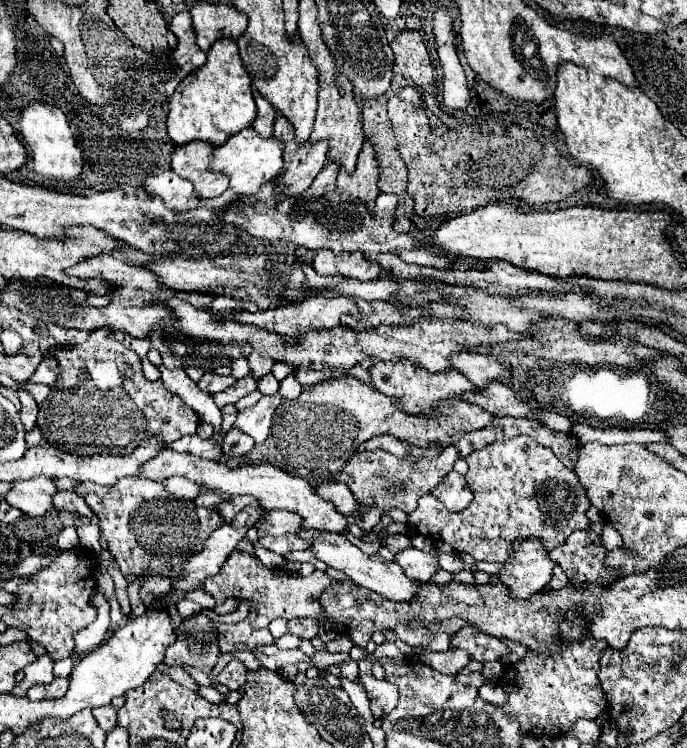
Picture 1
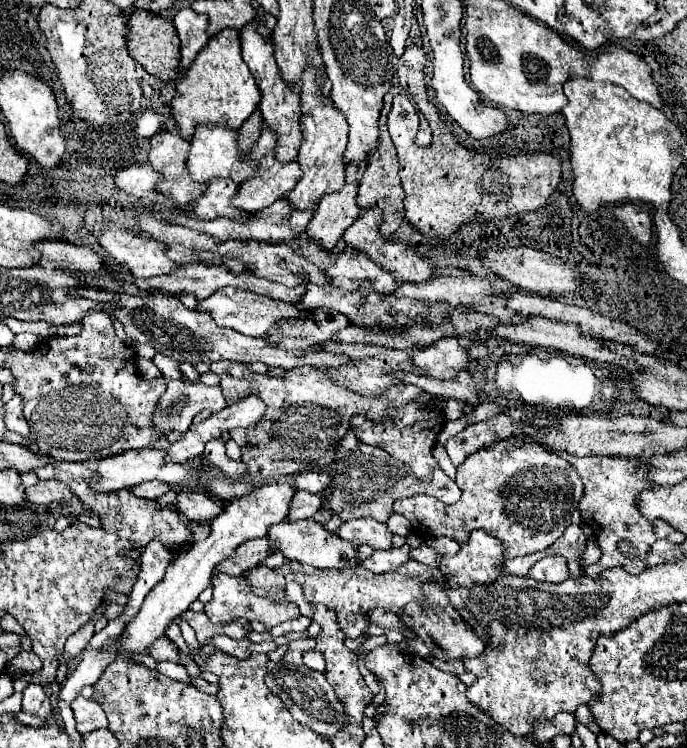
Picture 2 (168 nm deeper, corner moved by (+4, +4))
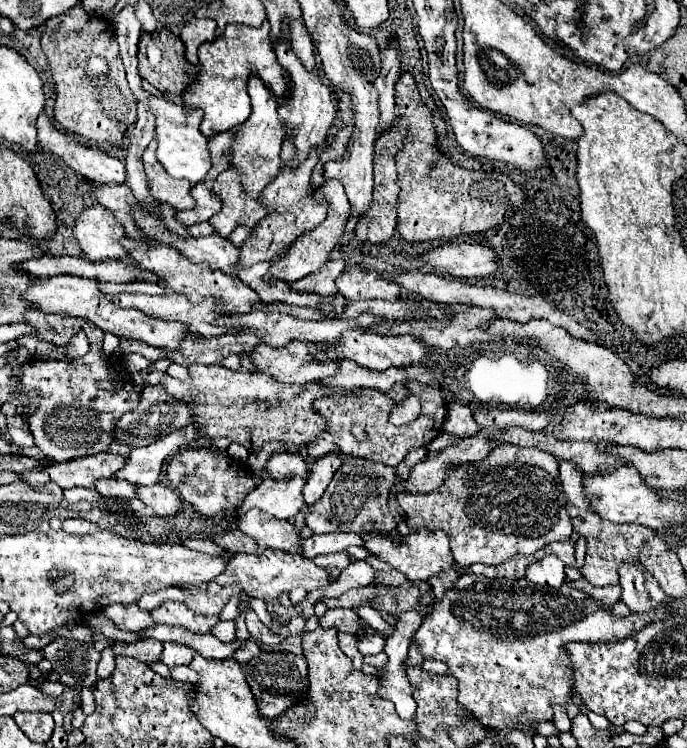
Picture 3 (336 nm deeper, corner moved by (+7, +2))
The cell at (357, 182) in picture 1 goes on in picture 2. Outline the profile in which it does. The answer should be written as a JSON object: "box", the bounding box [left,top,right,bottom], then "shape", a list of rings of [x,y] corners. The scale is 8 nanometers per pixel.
{"box":[306,164,360,252],"shape":[[[348,164],[344,188],[340,192],[326,194],[320,200],[320,204],[306,228],[308,240],[318,242],[326,252],[332,252],[338,238],[360,216],[360,208],[356,204],[356,194],[358,194],[358,166]]]}

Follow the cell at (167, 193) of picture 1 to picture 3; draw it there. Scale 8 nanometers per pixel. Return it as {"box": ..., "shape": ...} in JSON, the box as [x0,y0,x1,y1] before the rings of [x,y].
{"box":[39,112,125,184],"shape":[[[41,112],[39,118],[39,144],[49,148],[53,154],[61,156],[75,172],[91,182],[99,184],[125,184],[125,164],[105,152],[83,148],[69,136],[57,132],[53,122]]]}

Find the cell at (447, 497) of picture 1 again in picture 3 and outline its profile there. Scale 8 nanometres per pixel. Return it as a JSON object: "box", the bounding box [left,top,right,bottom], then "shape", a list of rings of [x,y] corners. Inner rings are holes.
{"box":[315,381,447,466],"shape":[[[417,381],[410,382],[409,392],[421,398],[419,400],[421,402],[421,414],[408,425],[399,427],[389,422],[389,412],[395,408],[395,400],[391,400],[388,396],[373,389],[355,391],[355,394],[349,396],[347,400],[337,398],[337,396],[329,396],[329,398],[319,398],[315,402],[317,410],[321,410],[321,414],[325,416],[327,424],[329,424],[329,432],[331,432],[335,444],[341,448],[343,454],[371,458],[371,460],[383,462],[387,466],[397,466],[403,462],[409,451],[427,446],[433,438],[443,432],[443,424],[447,418],[447,404],[441,396],[441,390],[422,385]],[[353,426],[365,428],[367,438],[363,442],[357,442],[355,436],[351,434]]]}

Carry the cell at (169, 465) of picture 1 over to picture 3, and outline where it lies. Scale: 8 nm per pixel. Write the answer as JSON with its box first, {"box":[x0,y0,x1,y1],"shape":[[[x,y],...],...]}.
{"box":[21,452,127,490],"shape":[[[103,452],[103,454],[95,454],[95,456],[75,458],[73,462],[63,462],[63,464],[53,462],[41,470],[23,472],[21,476],[33,488],[43,488],[47,482],[55,482],[61,488],[81,486],[81,488],[95,490],[97,480],[111,478],[125,464],[127,464],[125,456]]]}

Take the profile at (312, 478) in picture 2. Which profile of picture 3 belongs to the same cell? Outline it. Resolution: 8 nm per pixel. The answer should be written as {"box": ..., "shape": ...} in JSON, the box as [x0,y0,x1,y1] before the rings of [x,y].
{"box":[267,452,309,480],"shape":[[[279,452],[273,454],[267,462],[267,472],[275,480],[289,480],[289,478],[309,478],[309,468],[307,462],[301,454],[291,454],[291,452]]]}

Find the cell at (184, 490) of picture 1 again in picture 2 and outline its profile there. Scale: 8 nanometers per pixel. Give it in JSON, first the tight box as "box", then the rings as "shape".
{"box":[130,480,172,500],"shape":[[[146,480],[144,484],[136,484],[136,486],[132,486],[130,488],[130,492],[134,494],[134,496],[140,496],[140,498],[148,498],[148,500],[156,500],[156,498],[160,498],[162,494],[166,494],[166,492],[170,492],[172,488],[170,488],[170,484],[164,484],[164,482],[158,482],[158,480]]]}

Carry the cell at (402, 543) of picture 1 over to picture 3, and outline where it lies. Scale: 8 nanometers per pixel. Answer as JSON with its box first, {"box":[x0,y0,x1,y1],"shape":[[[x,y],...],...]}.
{"box":[303,532,371,558],"shape":[[[333,532],[333,534],[313,534],[305,540],[303,556],[315,558],[319,554],[333,554],[347,550],[349,546],[363,546],[363,536],[371,532]]]}

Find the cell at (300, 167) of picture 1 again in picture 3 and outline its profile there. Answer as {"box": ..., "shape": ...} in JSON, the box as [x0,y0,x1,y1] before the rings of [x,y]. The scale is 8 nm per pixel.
{"box":[209,166,269,238],"shape":[[[235,166],[227,168],[217,176],[217,180],[211,182],[211,190],[217,190],[223,200],[223,208],[219,214],[209,218],[209,224],[215,228],[215,232],[223,238],[227,238],[229,232],[233,232],[235,226],[257,226],[265,214],[269,214],[269,206],[259,202],[257,198],[251,198],[243,184],[241,184],[241,170]]]}

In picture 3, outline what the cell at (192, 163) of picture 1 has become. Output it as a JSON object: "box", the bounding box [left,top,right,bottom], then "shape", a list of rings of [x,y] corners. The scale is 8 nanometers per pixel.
{"box":[143,140,195,210],"shape":[[[153,140],[143,154],[143,162],[145,162],[145,174],[149,180],[149,190],[153,194],[153,198],[169,202],[175,210],[189,210],[191,206],[195,206],[195,200],[191,196],[191,184],[185,180],[177,180],[171,178],[165,168],[157,162],[155,156],[155,148],[157,142]]]}

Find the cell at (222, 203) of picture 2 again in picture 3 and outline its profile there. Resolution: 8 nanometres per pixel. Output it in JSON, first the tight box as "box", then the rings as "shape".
{"box":[177,182,221,226],"shape":[[[205,182],[195,184],[191,188],[191,194],[193,194],[197,206],[193,210],[185,210],[185,212],[177,214],[177,220],[185,222],[185,226],[207,222],[213,214],[217,214],[221,210],[221,198],[213,190],[209,190],[209,186]]]}

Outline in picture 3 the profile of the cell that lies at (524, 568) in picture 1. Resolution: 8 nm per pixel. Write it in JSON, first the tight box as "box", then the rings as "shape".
{"box":[365,530,465,582],"shape":[[[417,530],[411,532],[407,538],[403,538],[401,546],[393,546],[391,538],[381,538],[379,534],[369,534],[369,538],[365,538],[365,548],[371,550],[375,556],[379,556],[381,560],[389,562],[393,568],[397,568],[399,572],[403,572],[411,582],[415,580],[429,580],[431,576],[437,576],[443,570],[455,570],[459,576],[465,574],[465,568],[457,564],[457,560],[453,558],[451,546],[449,546],[449,536],[441,530],[429,532],[429,530]]]}

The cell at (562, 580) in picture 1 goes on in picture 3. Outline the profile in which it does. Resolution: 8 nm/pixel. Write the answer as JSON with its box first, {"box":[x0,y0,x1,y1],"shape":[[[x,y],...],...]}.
{"box":[527,556,565,588],"shape":[[[545,556],[539,562],[533,562],[527,568],[527,580],[539,584],[539,586],[547,586],[547,588],[559,588],[565,582],[565,572],[563,572],[565,564],[557,558],[557,556]]]}

